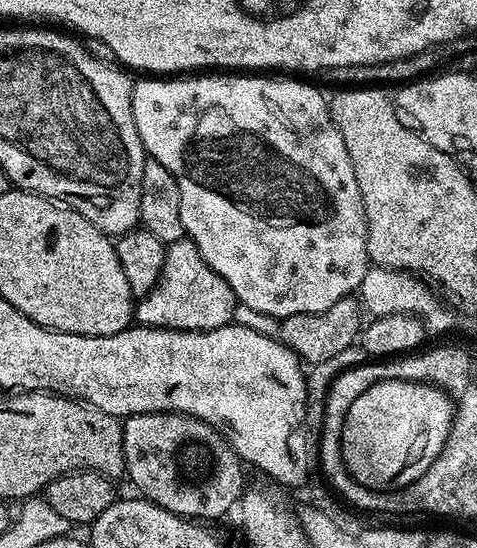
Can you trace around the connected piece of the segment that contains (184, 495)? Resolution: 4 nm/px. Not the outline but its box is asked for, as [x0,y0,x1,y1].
[123,414,244,520]

